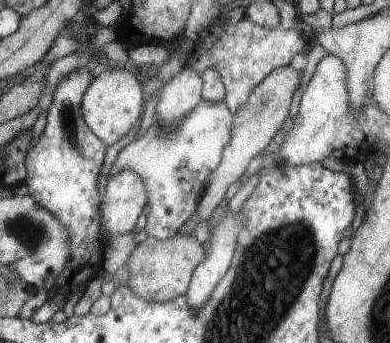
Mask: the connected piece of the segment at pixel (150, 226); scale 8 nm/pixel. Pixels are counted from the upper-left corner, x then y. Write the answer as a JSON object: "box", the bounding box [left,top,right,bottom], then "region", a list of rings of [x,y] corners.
{"box":[108,100,231,240],"region":[[[201,100],[197,102],[196,109],[189,110],[189,114],[185,114],[181,122],[177,122],[175,126],[163,126],[157,120],[153,120],[139,139],[129,142],[117,154],[115,162],[109,168],[108,176],[123,170],[133,170],[140,176],[147,188],[149,214],[146,216],[147,222],[139,236],[152,237],[157,240],[171,238],[193,216],[197,200],[203,194],[205,178],[217,168],[217,164],[220,164],[221,150],[229,142],[229,130],[231,130],[231,114],[229,113],[231,112],[223,101]]]}

